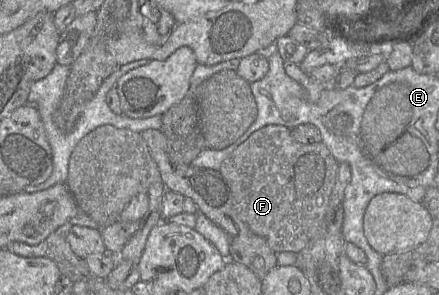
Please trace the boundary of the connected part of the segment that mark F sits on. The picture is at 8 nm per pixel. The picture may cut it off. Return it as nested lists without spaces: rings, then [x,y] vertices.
[[[267,125],[252,133],[221,164],[219,172],[232,192],[238,216],[275,252],[299,253],[323,226],[329,199],[334,188],[339,163],[321,143],[301,144],[292,137],[291,129]]]

